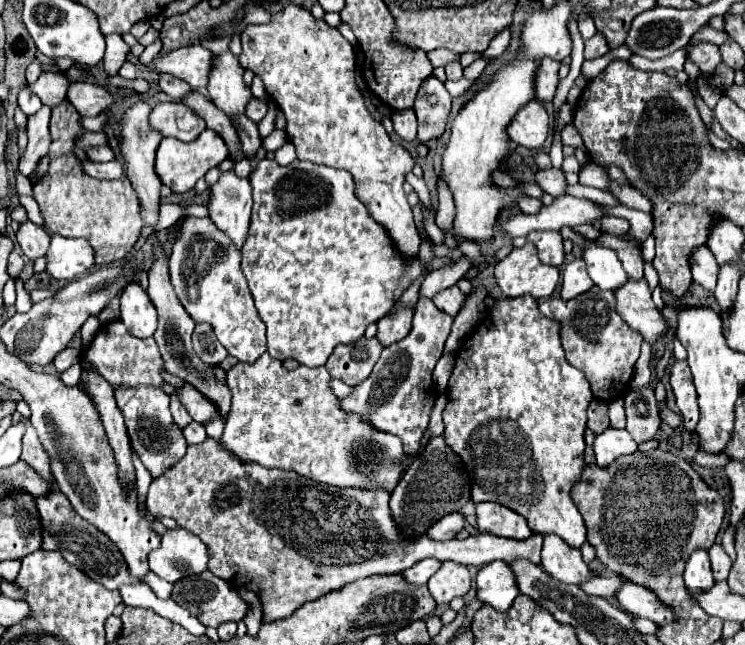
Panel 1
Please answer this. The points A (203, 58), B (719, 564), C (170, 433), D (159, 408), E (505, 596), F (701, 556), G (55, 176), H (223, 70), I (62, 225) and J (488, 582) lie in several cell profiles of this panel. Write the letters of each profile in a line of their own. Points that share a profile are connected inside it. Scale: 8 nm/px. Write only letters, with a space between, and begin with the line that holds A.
A
B
C D
E J
F
G I
H

